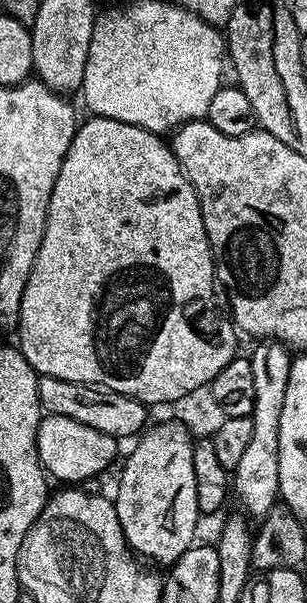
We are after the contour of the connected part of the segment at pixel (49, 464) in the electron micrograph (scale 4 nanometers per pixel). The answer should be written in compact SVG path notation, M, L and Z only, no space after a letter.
M50 413L42 416L37 432L37 454L50 478L58 477L61 483L85 483L97 477L117 457L118 438L97 431L67 415Z

